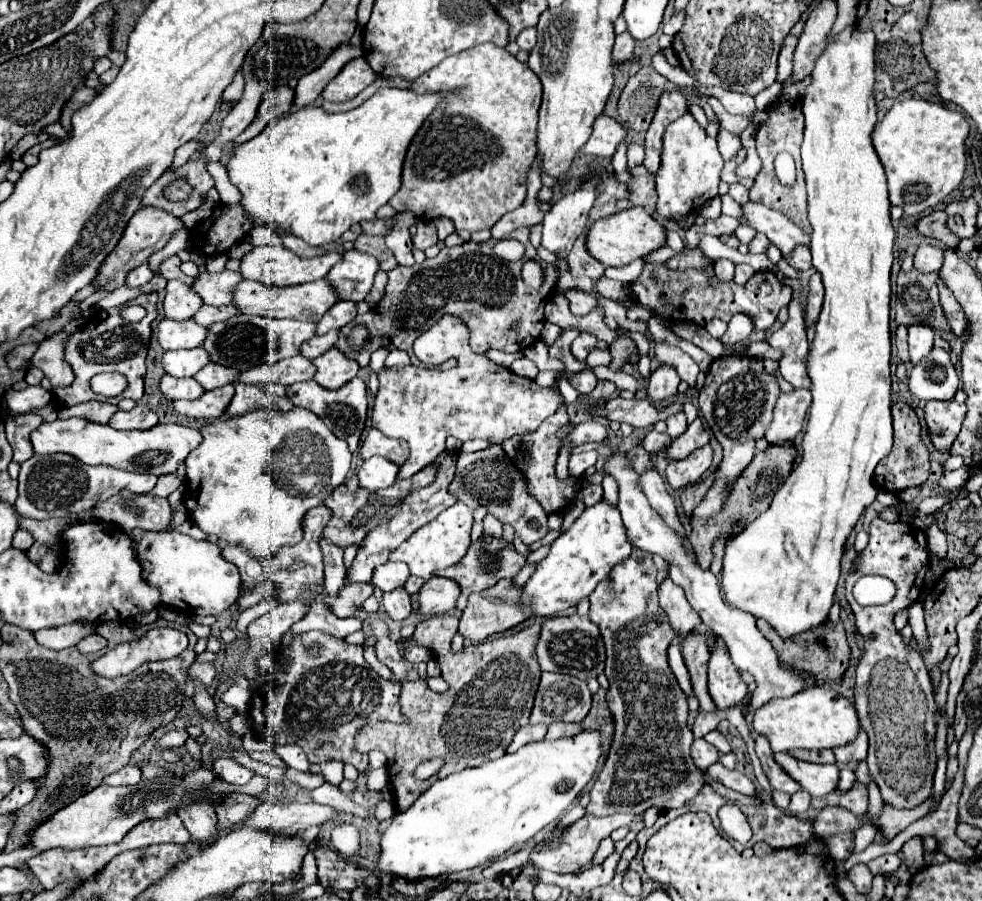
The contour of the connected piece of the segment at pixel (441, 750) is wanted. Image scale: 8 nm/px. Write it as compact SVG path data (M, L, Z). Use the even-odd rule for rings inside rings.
M454 615L428 617L416 625L414 641L404 643L404 645L424 645L426 649L430 649L432 655L438 659L442 677L450 685L450 689L446 693L434 693L425 680L418 679L404 683L402 693L400 693L400 705L402 705L402 713L408 717L408 723L402 723L402 725L390 723L390 721L368 723L368 725L360 727L356 741L354 741L354 749L359 752L368 753L370 749L380 749L388 757L388 773L390 773L390 783L392 783L398 811L408 809L420 797L420 793L424 793L432 785L432 781L436 781L438 777L442 779L442 777L446 777L450 773L458 773L466 767L478 767L486 761L502 757L506 753L506 747L512 741L514 733L520 727L528 725L532 697L536 695L538 681L540 681L540 665L538 665L538 657L536 657L540 623L536 621L534 625L524 627L518 633L496 635L480 645L470 645L470 647L464 647L460 653L452 653L450 641L452 641L452 635L456 633L456 629L458 629L458 617L454 617ZM430 757L444 757L446 765L432 779L418 781L414 777L414 769L418 763L422 763Z

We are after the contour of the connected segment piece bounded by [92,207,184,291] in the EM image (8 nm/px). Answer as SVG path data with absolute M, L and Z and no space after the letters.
M140 207L134 213L132 221L128 221L128 229L124 229L122 239L118 241L116 249L112 249L112 253L108 253L108 257L100 265L98 275L92 281L92 285L94 287L100 287L100 289L106 289L106 291L112 291L116 287L122 287L124 281L126 281L126 275L132 269L136 268L136 265L148 261L148 257L152 253L160 251L168 243L168 239L172 237L172 233L178 231L178 229L182 229L182 227L184 227L184 223L178 217L174 217L174 215L166 213L166 211L160 211L156 207Z

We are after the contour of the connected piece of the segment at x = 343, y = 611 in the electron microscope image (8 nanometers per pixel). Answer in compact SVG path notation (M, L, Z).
M348 585L344 589L340 589L338 595L334 597L326 597L324 603L326 607L330 607L330 611L336 617L354 617L358 613L358 609L362 607L362 603L372 595L374 587L368 585Z

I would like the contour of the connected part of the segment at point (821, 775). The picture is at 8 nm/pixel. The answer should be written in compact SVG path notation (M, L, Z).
M774 753L774 759L810 795L824 797L824 795L836 791L836 785L838 785L838 767L836 765L800 761L800 759L794 759L790 753Z

